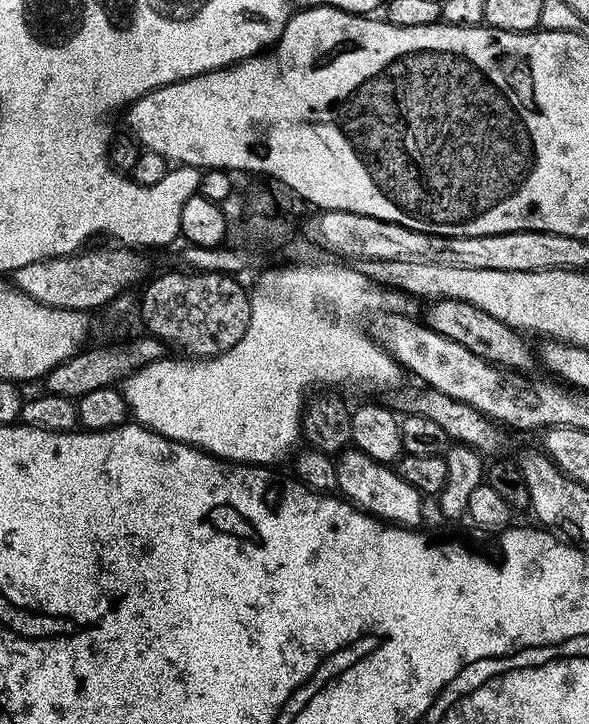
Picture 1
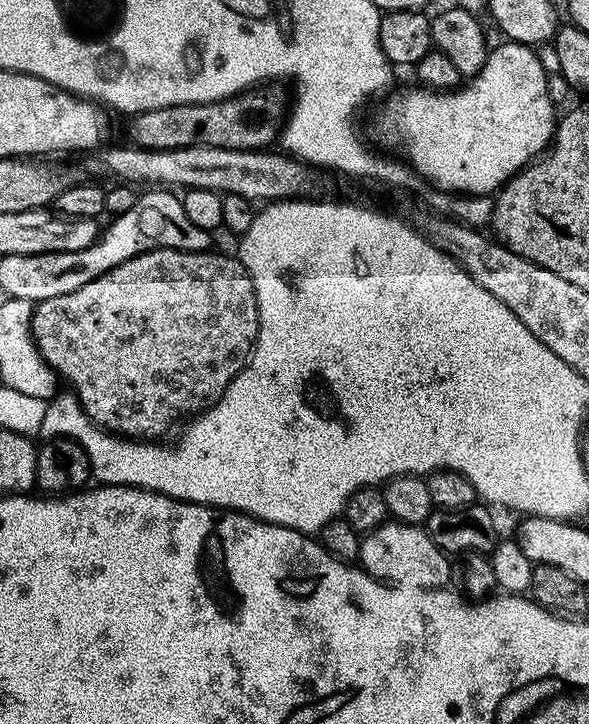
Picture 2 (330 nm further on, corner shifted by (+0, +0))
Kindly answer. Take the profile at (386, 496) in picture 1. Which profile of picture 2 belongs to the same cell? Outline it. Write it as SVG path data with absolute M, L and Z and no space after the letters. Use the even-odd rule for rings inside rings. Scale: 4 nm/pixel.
M389 519L361 539L358 564L375 580L397 588L442 588L452 576L452 564L448 560L451 560L449 553L432 541L427 527Z

